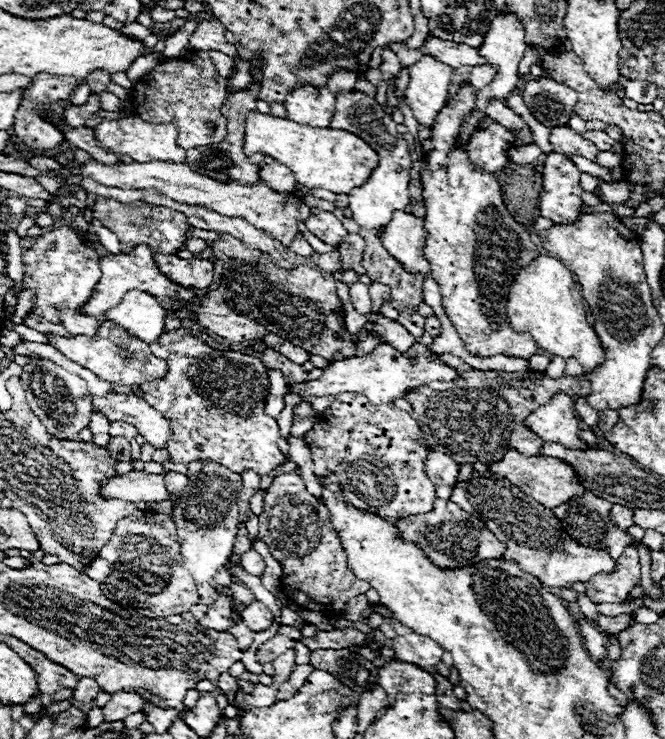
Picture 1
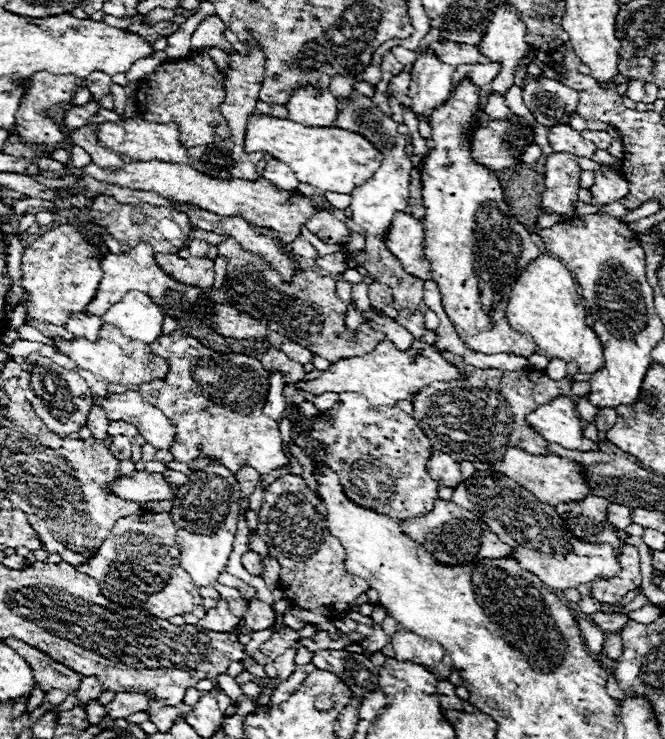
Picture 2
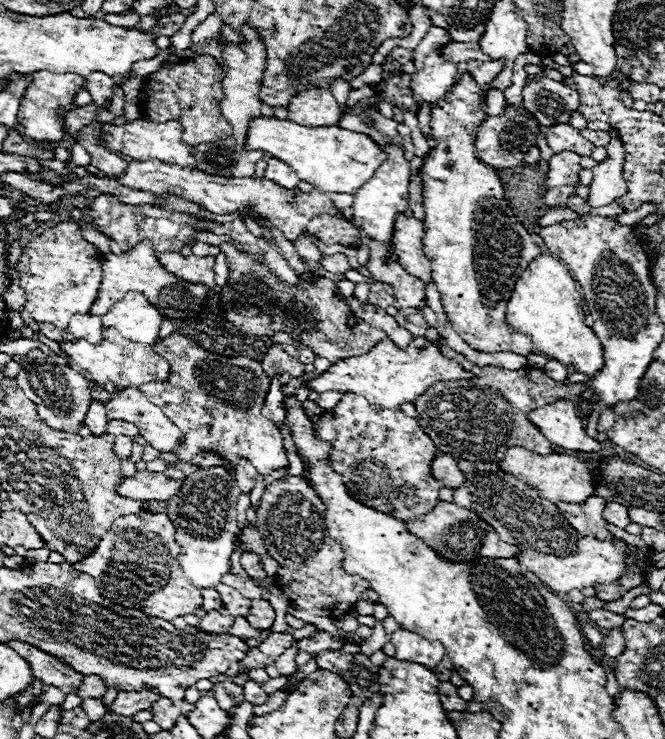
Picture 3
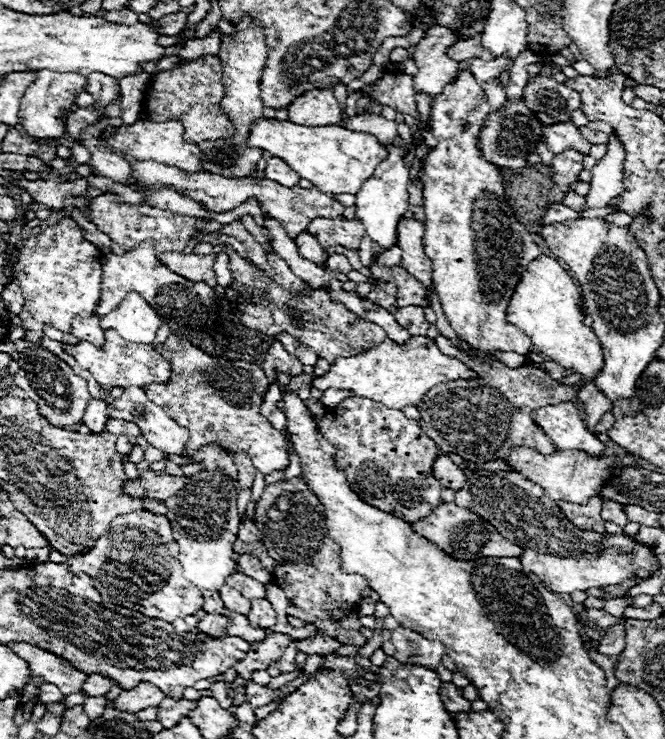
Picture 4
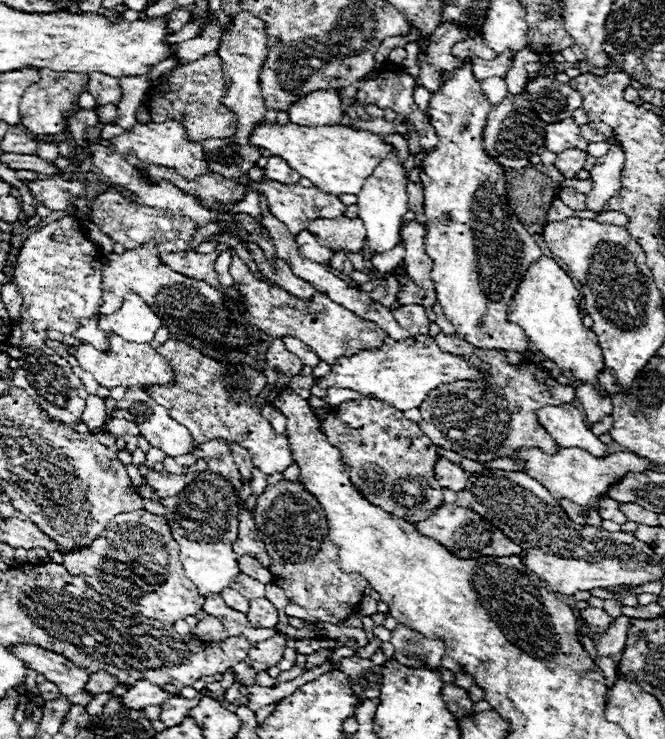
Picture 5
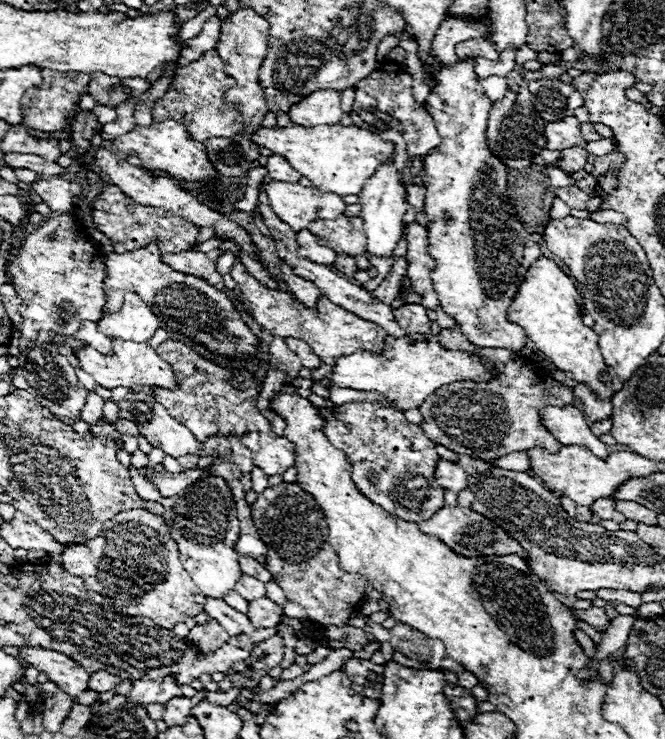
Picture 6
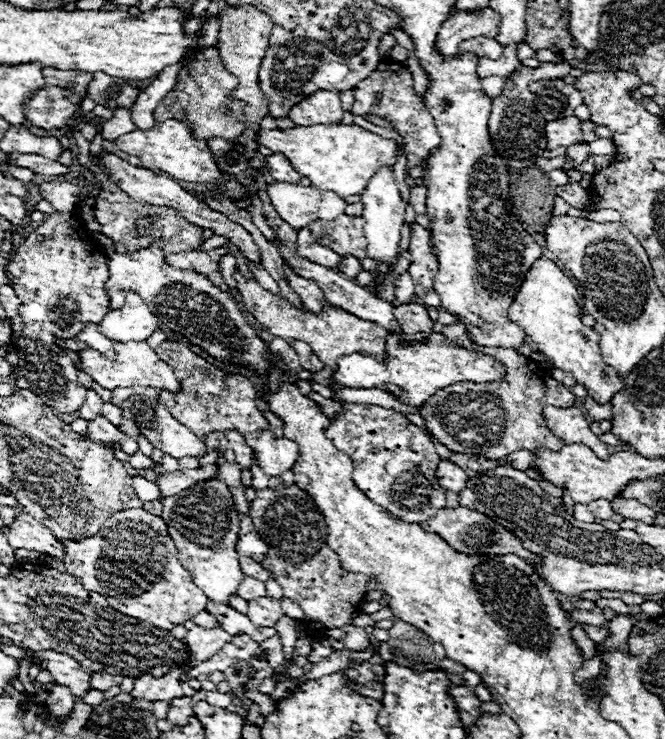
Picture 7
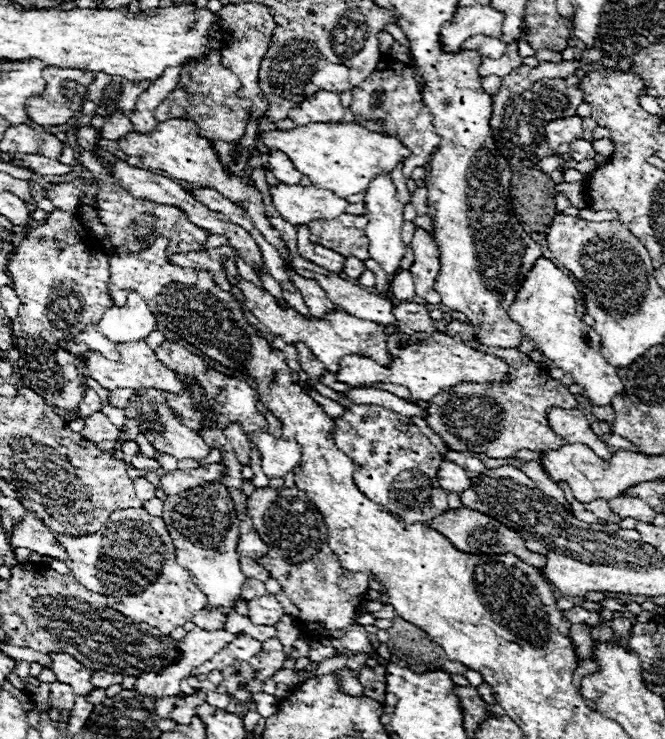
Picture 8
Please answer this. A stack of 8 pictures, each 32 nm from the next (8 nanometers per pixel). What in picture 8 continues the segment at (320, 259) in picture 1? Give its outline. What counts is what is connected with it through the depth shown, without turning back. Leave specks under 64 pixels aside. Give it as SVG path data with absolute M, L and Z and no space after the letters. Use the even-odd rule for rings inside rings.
M348 256L348 258L346 258L346 262L344 262L344 274L346 274L348 278L356 280L364 270L366 270L366 268L364 268L364 262L362 262L362 260L358 260L358 258L354 258L354 256Z

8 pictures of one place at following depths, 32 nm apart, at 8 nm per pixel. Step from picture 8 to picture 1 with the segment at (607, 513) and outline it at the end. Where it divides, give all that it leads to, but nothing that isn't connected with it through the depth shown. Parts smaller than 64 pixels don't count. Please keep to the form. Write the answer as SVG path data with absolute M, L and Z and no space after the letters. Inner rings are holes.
M614 504L612 506L612 520L622 528L622 530L626 530L626 528L630 528L632 524L634 524L634 512L630 510L630 508L626 508L626 506L620 506L620 504Z

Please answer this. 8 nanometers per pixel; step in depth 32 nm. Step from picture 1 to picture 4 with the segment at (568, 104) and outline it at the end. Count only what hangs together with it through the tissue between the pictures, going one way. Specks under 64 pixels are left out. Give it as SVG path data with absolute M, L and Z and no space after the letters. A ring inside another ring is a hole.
M534 76L524 92L524 104L542 124L558 124L570 120L570 114L580 108L580 94L550 76Z

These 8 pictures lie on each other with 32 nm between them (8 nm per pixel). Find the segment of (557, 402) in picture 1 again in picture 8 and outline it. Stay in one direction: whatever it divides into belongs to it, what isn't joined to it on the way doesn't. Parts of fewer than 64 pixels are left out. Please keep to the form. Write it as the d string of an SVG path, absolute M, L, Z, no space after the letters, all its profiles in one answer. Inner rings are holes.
M548 408L546 416L548 416L548 426L552 428L552 432L556 432L558 436L564 436L564 440L568 444L586 444L602 460L608 460L612 456L608 444L604 444L590 430L590 424L588 424L588 420L586 420L582 410L576 410L576 408L570 408L570 410Z

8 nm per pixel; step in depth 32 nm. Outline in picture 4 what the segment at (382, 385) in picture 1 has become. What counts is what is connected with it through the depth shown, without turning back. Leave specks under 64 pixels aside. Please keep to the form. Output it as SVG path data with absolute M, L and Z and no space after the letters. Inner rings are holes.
M412 336L406 346L398 346L390 338L386 338L376 348L370 348L364 354L356 354L350 358L338 358L330 370L324 376L318 376L312 380L312 386L318 390L328 388L340 388L350 390L358 396L376 400L388 408L402 410L404 406L416 406L420 398L436 384L450 382L450 380L472 380L476 378L476 372L468 370L462 362L456 358L444 356L436 342L426 336Z

